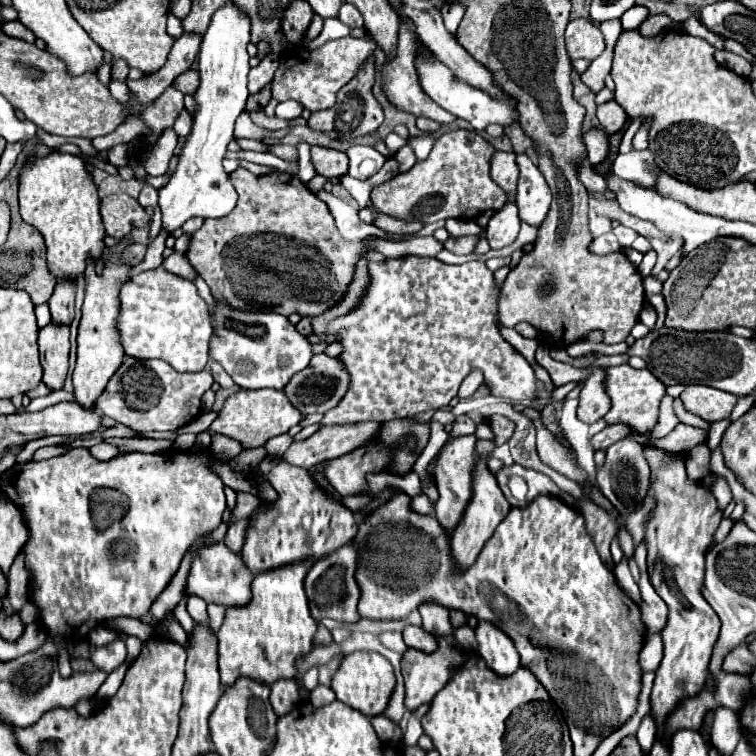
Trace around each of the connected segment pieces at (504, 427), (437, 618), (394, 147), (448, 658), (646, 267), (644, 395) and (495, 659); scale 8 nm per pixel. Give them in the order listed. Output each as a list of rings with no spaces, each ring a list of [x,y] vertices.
[[[492,416],[490,418],[490,428],[496,434],[496,446],[504,444],[510,440],[510,436],[514,434],[514,422],[504,418],[504,416]]]
[[[424,602],[420,604],[420,614],[422,614],[422,628],[430,634],[452,634],[452,624],[450,624],[450,610],[436,604],[436,602]]]
[[[392,132],[386,137],[385,144],[390,152],[392,152],[392,156],[394,156],[400,148],[407,144],[407,140]]]
[[[436,636],[436,642],[438,642],[438,648],[430,654],[410,648],[402,656],[402,676],[406,682],[406,708],[408,710],[416,710],[422,704],[430,704],[430,700],[442,690],[442,686],[446,686],[446,682],[454,676],[454,672],[468,660],[454,636]]]
[[[650,250],[643,255],[643,260],[638,266],[637,270],[642,277],[647,277],[651,274],[651,271],[655,265],[657,259],[657,253],[654,250]]]
[[[628,364],[610,366],[610,368],[606,368],[604,388],[612,400],[610,412],[604,416],[604,420],[608,424],[624,422],[624,424],[630,424],[632,428],[636,428],[640,434],[646,434],[654,428],[654,424],[658,420],[658,404],[660,404],[662,396],[666,394],[666,386],[654,374],[650,374],[650,370],[646,370],[646,368],[634,370]]]
[[[480,620],[474,632],[478,640],[478,654],[482,654],[490,670],[494,670],[498,676],[510,676],[520,668],[518,650],[502,630]]]

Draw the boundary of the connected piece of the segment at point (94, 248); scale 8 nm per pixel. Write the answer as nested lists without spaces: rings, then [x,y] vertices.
[[[52,152],[46,158],[34,158],[20,172],[20,216],[34,226],[46,240],[48,270],[56,280],[78,280],[86,270],[86,262],[94,260],[96,272],[102,274],[104,258],[104,226],[100,218],[100,198],[92,176],[84,168],[84,160],[72,154]]]

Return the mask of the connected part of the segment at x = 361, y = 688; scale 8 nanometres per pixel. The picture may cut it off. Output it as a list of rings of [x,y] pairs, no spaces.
[[[352,652],[344,656],[338,672],[332,678],[332,690],[336,694],[336,700],[362,712],[368,718],[384,714],[394,688],[396,688],[396,676],[392,664],[374,652]]]

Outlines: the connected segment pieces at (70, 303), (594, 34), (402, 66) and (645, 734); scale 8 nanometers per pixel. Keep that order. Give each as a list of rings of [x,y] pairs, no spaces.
[[[58,282],[56,290],[48,302],[50,316],[54,324],[70,324],[74,320],[74,296],[76,284],[74,282]]]
[[[570,20],[566,28],[566,48],[570,58],[588,58],[594,60],[604,50],[604,38],[598,26],[590,20]]]
[[[400,26],[398,40],[398,56],[394,62],[388,62],[384,70],[384,88],[388,100],[394,102],[394,106],[400,110],[414,114],[416,118],[424,116],[440,124],[452,124],[456,116],[442,110],[436,102],[430,102],[430,98],[422,94],[418,78],[414,78],[414,38],[406,34],[404,26]]]
[[[650,714],[642,720],[640,730],[636,732],[636,740],[638,740],[638,746],[640,746],[642,754],[650,754],[652,744],[654,744],[654,726],[652,726],[652,718],[650,718]]]

